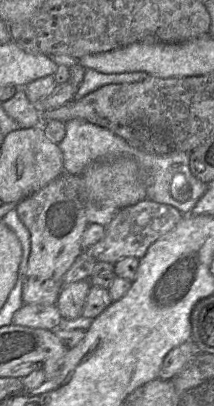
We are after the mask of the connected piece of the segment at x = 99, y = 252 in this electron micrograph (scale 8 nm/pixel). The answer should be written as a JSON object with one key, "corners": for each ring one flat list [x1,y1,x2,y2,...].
{"corners":[[150,199,142,200,134,205,119,209,115,217,105,228,104,237,93,246,85,249,97,262,115,264,126,257,142,258,155,241,172,230,183,218,183,214,175,207,156,203]]}

